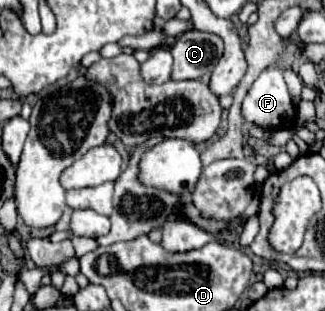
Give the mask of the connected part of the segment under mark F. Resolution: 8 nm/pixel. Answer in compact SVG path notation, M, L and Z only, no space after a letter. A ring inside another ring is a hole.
M278 67L264 69L252 83L242 103L242 117L248 123L266 129L286 129L294 123L296 103L292 101Z

